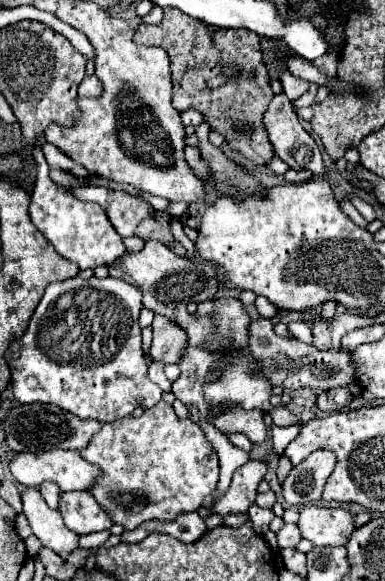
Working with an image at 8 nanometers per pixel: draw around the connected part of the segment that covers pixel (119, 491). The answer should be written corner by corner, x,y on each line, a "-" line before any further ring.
159,401
155,407
147,409
141,417
129,415
113,423
105,423
95,437
91,437
89,445
79,451
79,455
97,465
101,469
101,477
95,479
91,495
103,511
107,511
113,523
123,525
125,529
135,529
149,519
173,521
181,513
191,513
201,507
207,495
215,491
219,483
219,457
213,451
213,445
203,437
203,431
191,419
179,419
171,405

